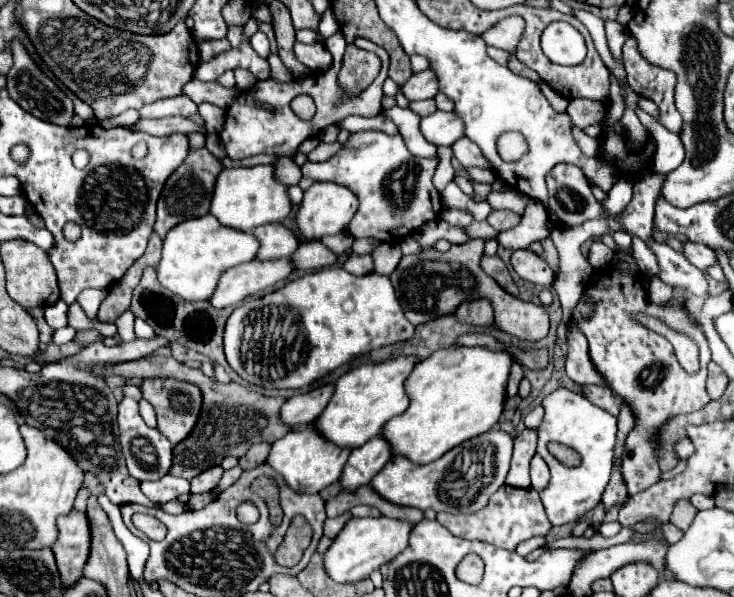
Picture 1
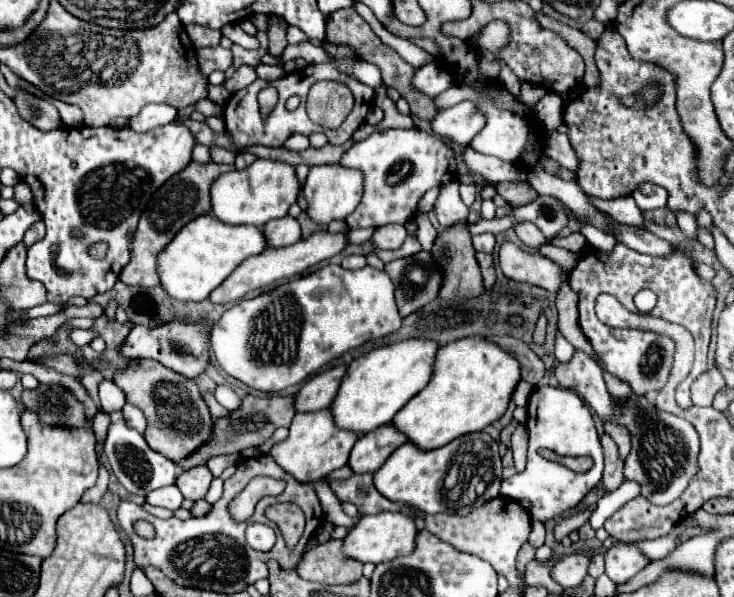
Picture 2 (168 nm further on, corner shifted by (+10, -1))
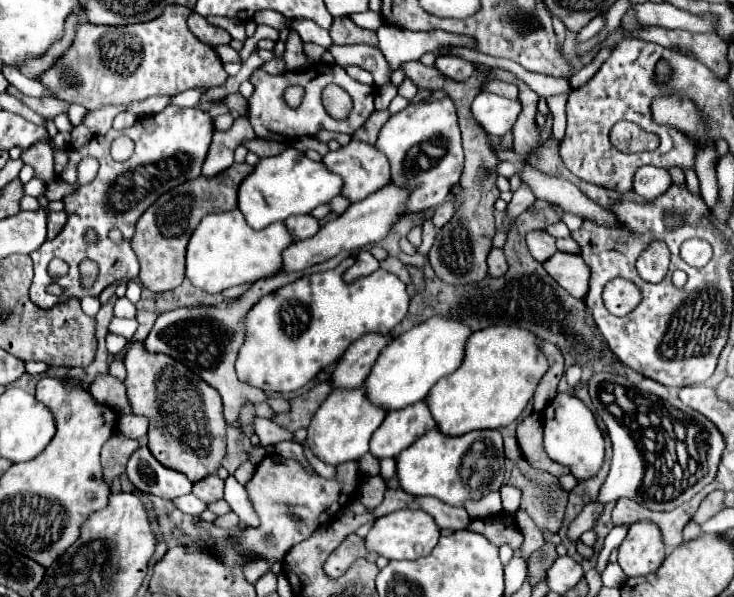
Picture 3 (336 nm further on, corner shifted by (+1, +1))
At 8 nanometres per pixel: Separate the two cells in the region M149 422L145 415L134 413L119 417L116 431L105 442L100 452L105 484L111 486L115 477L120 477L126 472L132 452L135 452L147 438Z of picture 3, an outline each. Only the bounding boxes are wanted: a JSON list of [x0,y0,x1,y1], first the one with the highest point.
[[117,413,149,442],[100,429,143,486]]

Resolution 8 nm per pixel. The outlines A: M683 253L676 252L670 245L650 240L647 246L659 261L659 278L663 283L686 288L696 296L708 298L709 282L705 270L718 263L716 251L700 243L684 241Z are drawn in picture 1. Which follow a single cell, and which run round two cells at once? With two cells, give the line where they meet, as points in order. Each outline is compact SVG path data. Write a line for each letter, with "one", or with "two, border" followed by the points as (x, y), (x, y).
A: two, border (683, 253), (688, 260), (704, 271)

